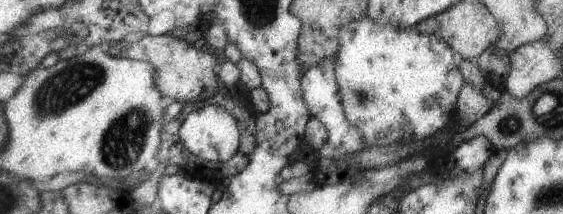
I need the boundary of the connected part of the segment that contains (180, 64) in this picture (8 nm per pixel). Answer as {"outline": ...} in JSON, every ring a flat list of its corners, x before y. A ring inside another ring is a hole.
{"outline":[[171,34,143,35,133,44,113,42,108,46,105,54,115,58,148,62,154,67,154,83,158,87,159,94,183,105,200,100,209,101,209,97,217,86,217,80,215,80,217,56,211,49,197,50,197,48,193,48,193,45,195,44,186,44,184,41,172,37]]}

